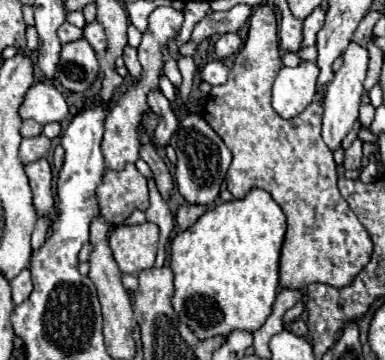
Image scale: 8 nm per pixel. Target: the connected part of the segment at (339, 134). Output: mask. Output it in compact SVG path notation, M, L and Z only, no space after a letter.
M348 43L348 47L344 49L342 55L344 65L340 67L340 71L334 75L332 83L328 85L326 97L322 101L324 107L324 119L322 119L322 139L330 149L340 147L342 139L346 137L346 133L352 129L354 121L358 119L358 107L360 107L360 97L364 93L364 79L366 79L366 71L368 71L368 49L358 45L358 43Z

